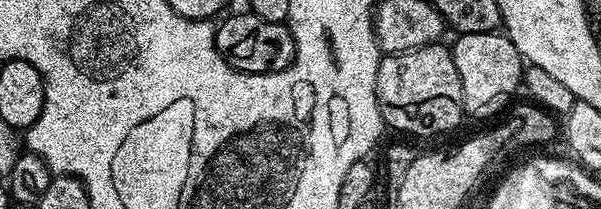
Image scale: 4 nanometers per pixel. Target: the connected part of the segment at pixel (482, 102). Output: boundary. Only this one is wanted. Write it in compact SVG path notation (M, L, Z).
M463 32L452 44L456 74L460 74L462 111L467 117L493 106L497 100L510 96L524 80L524 61L509 36L497 32Z

